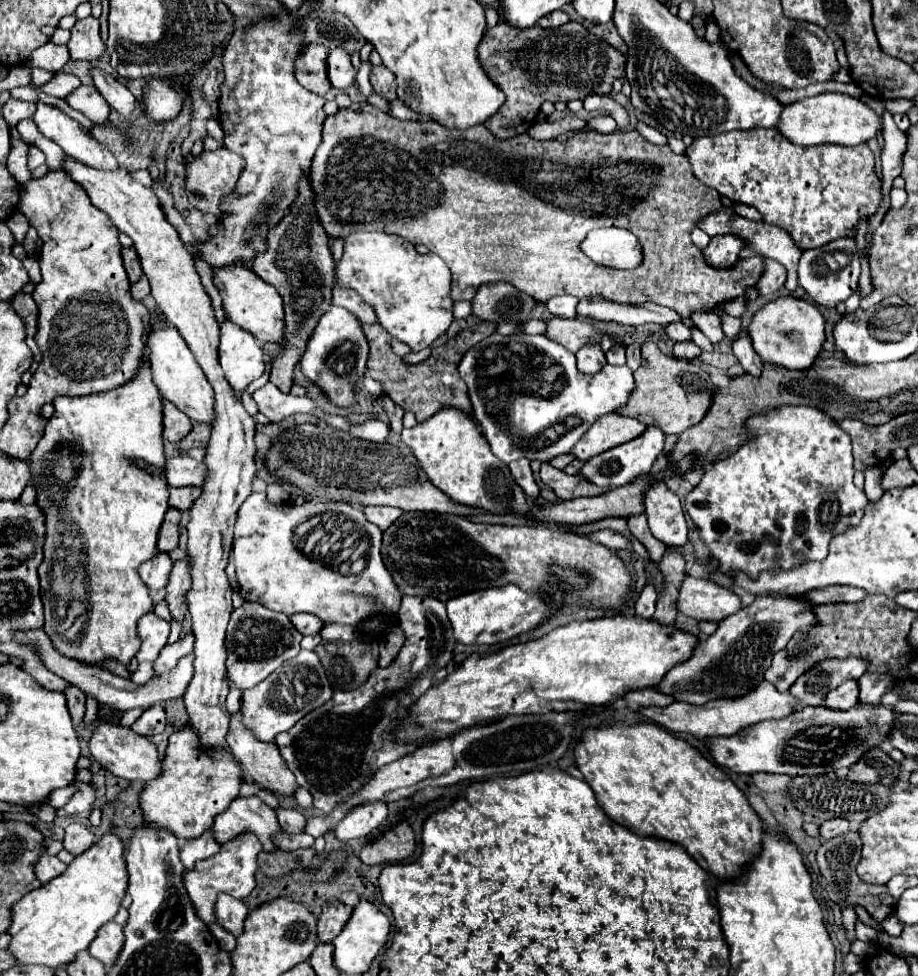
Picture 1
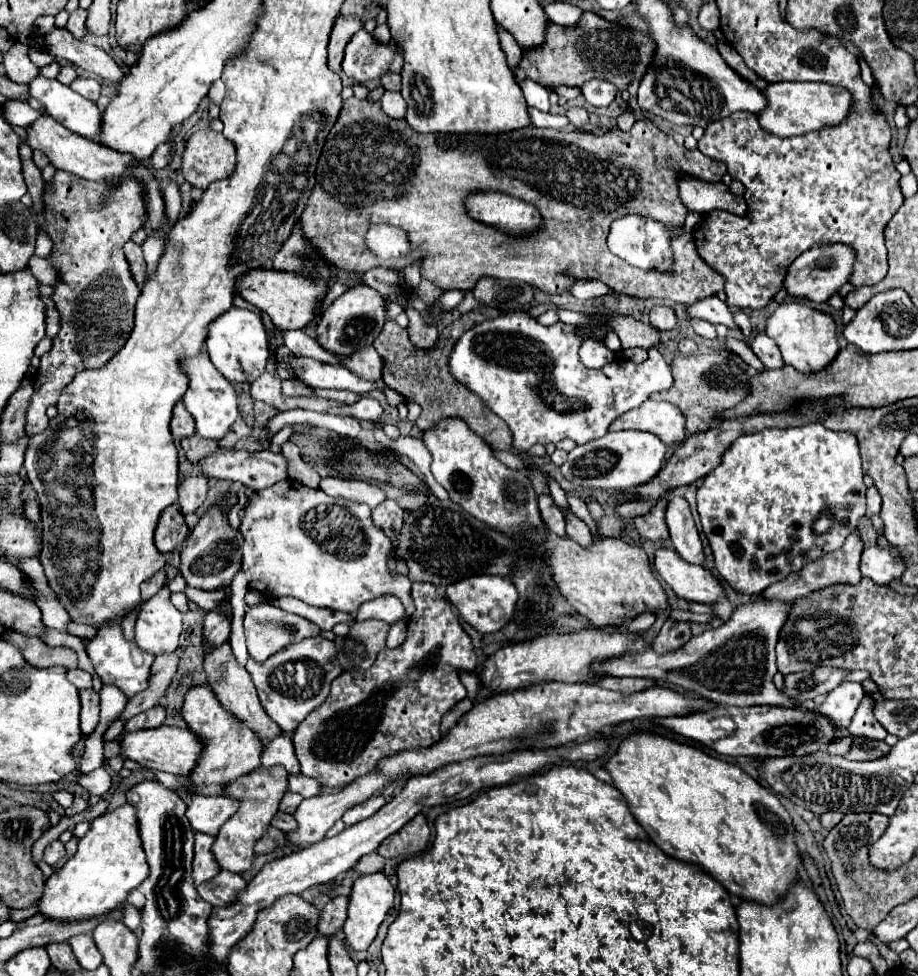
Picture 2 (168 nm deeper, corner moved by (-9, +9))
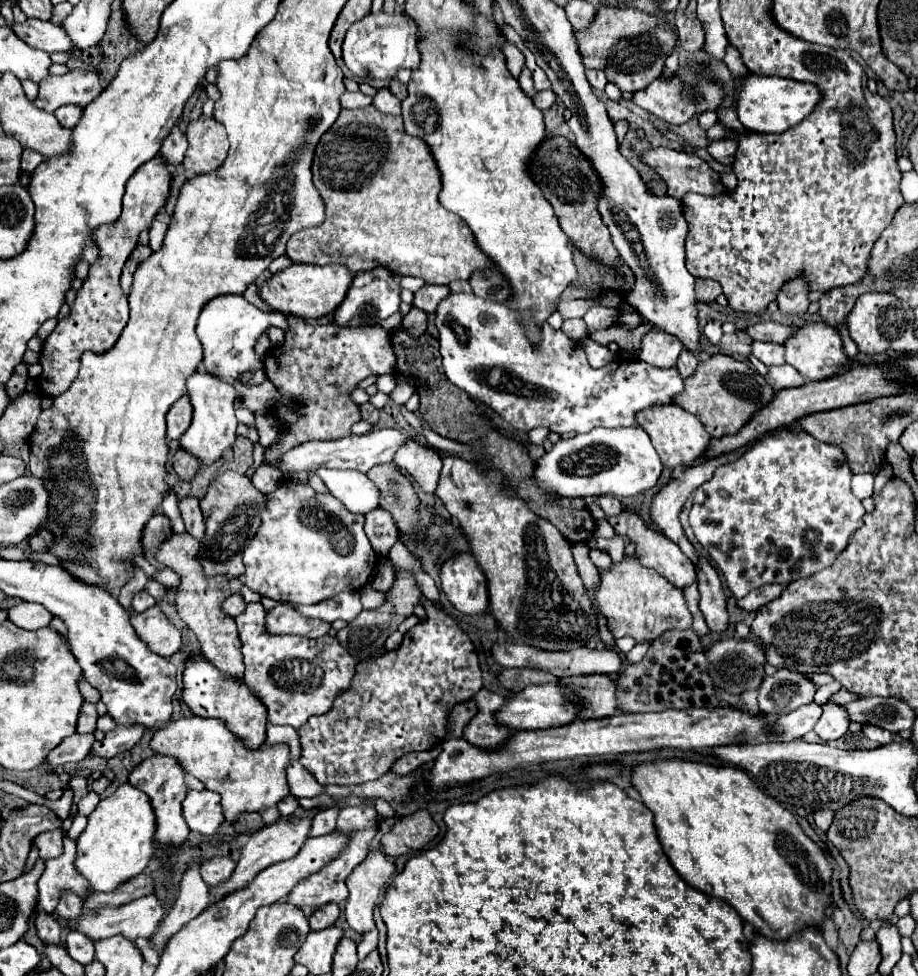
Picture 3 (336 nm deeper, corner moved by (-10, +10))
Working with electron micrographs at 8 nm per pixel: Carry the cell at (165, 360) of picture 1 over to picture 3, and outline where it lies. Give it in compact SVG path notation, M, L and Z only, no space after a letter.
M196 371L192 377L186 381L188 387L188 397L194 407L194 419L190 429L182 435L180 445L188 453L196 455L202 459L202 465L210 465L218 461L224 453L224 449L232 447L236 441L236 415L234 415L234 399L236 399L236 389L232 383L218 379L216 375L212 377L208 371Z

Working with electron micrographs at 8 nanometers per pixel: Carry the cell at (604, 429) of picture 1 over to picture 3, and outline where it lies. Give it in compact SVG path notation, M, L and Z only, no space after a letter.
M654 403L654 405L638 411L636 421L638 421L638 425L642 429L648 431L648 435L654 441L654 447L656 447L662 463L666 467L670 467L670 469L676 469L676 467L692 463L694 459L698 459L706 451L706 447L710 443L710 435L704 431L704 427L698 421L698 417L694 417L688 411L684 411L676 403L666 403L666 405Z

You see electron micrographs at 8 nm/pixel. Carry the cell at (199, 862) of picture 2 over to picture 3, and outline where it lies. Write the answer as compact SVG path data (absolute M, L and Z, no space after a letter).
M202 861L192 863L184 871L182 881L180 881L180 895L174 901L172 911L158 927L158 933L150 937L152 947L162 947L174 933L178 933L188 921L192 921L196 915L200 915L210 905L208 885L204 883L200 875L200 863Z

